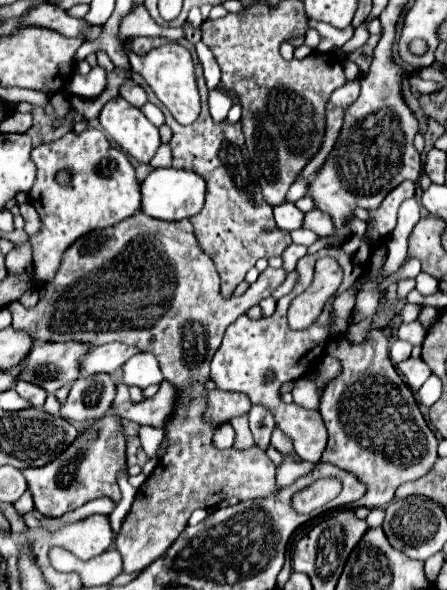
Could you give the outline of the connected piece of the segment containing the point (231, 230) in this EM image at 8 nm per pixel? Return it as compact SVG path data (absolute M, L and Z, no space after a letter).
M179 40L183 48L187 48L193 56L195 62L195 76L197 76L197 88L201 96L201 114L199 118L189 124L181 126L177 120L173 120L171 112L157 100L153 90L145 84L141 74L131 74L127 76L123 70L115 70L109 74L109 86L107 90L97 98L97 100L81 100L77 96L71 96L73 110L79 112L85 120L95 120L99 116L99 110L107 104L107 100L119 96L119 86L125 82L125 78L133 78L149 96L149 102L153 102L163 114L165 114L165 124L173 130L171 138L171 152L173 152L173 168L177 170L193 170L195 174L201 174L207 184L205 192L205 206L193 220L189 220L195 228L195 236L199 240L199 246L213 258L219 276L221 276L221 296L231 298L235 286L243 282L245 274L249 268L255 266L259 258L271 258L271 256L281 256L283 250L291 244L291 236L285 230L279 230L275 220L273 220L273 208L263 200L261 196L261 186L257 180L257 174L251 168L251 158L245 148L245 138L241 130L241 122L237 124L213 124L207 108L207 86L203 78L203 68L197 58L195 46L189 40Z

